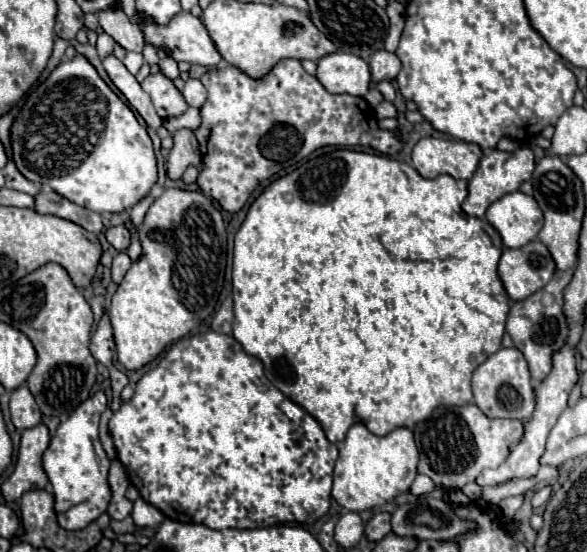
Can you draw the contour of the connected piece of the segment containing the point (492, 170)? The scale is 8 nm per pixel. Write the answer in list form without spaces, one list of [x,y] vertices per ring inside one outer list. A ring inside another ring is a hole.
[[[517,147],[513,153],[505,153],[505,151],[499,151],[499,149],[493,149],[489,155],[483,155],[481,157],[481,163],[475,171],[475,175],[471,177],[469,181],[469,195],[467,199],[463,201],[463,211],[471,217],[483,217],[487,207],[501,199],[503,195],[507,193],[513,193],[521,187],[523,181],[529,181],[531,175],[533,175],[533,167],[535,167],[535,161],[533,161],[533,151],[531,149],[523,149],[523,147]]]

